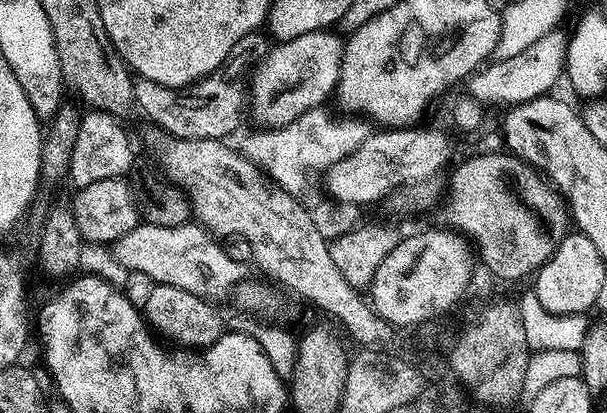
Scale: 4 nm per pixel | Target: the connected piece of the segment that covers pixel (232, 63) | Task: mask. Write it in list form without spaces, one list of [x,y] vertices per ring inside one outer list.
[[[258,31],[243,35],[243,39],[239,39],[239,43],[235,43],[235,47],[231,47],[227,59],[218,72],[208,73],[194,85],[184,85],[181,89],[163,87],[163,83],[151,83],[151,79],[137,77],[133,82],[133,99],[136,108],[138,110],[141,108],[153,120],[152,124],[156,128],[164,130],[165,133],[169,133],[173,137],[211,139],[212,141],[229,139],[229,136],[241,125],[241,113],[243,117],[243,110],[247,105],[247,82],[250,80],[253,70],[257,68],[260,62],[264,61],[270,48],[270,42],[264,32]]]

